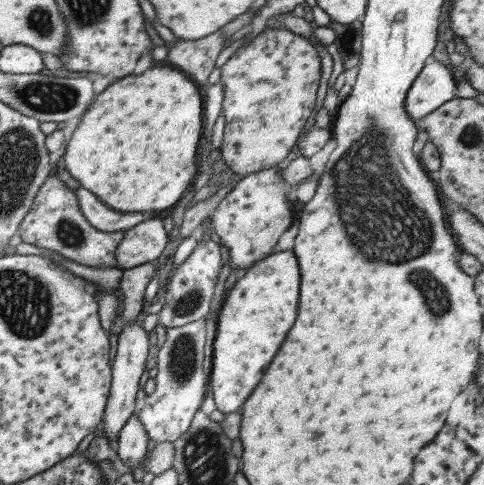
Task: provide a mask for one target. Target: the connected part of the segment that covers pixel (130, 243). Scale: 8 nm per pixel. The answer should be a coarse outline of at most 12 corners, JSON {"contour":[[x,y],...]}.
{"contour":[[153,217],[125,231],[116,268],[157,260],[168,240]]}

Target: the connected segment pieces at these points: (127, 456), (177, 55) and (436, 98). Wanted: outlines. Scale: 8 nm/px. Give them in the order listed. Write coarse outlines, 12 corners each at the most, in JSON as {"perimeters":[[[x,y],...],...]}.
{"perimeters":[[[134,412],[119,434],[116,451],[137,468],[150,438]],[[221,32],[178,39],[168,62],[204,86],[228,40]],[[425,64],[404,107],[416,122],[456,97],[450,68]]]}

